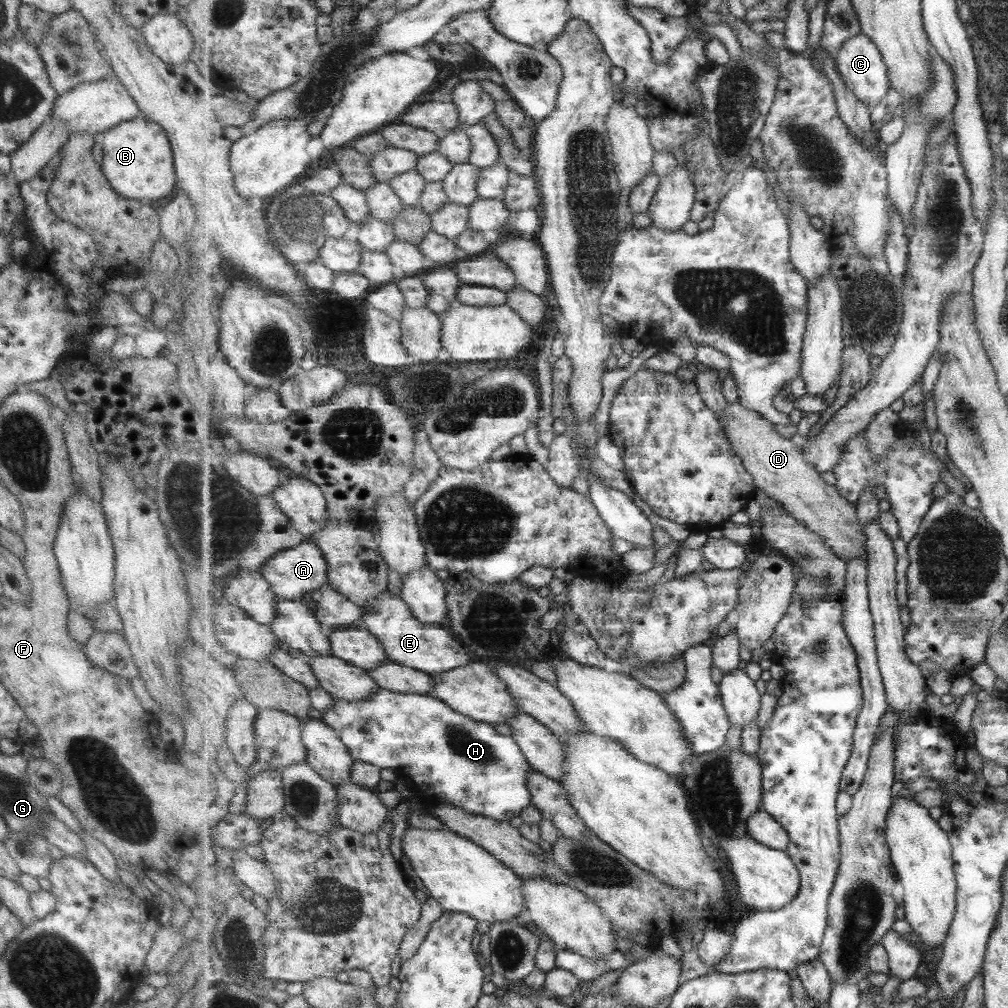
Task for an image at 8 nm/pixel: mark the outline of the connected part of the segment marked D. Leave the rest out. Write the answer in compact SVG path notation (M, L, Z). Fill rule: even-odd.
M729 402L726 410L719 415L719 420L736 456L742 459L745 468L752 473L758 488L764 490L769 498L778 501L798 521L826 538L827 544L845 562L856 558L868 561L868 536L860 524L856 504L848 502L836 485L829 485L821 478L817 469L808 463L803 447L796 446L791 439L781 437L775 424L765 420L759 412L745 408L740 402Z

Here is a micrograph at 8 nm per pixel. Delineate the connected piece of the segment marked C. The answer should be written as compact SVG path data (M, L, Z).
M860 34L847 40L839 49L835 61L837 70L840 72L847 88L854 92L863 104L872 107L874 104L885 100L885 96L887 96L891 87L888 65L884 61L880 49L868 36Z

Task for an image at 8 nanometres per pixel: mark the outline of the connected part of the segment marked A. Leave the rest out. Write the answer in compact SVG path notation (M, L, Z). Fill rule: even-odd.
M309 540L297 545L295 548L287 548L272 556L261 572L271 583L275 596L282 600L300 601L310 592L323 588L330 584L328 577L328 562L324 552L317 544Z

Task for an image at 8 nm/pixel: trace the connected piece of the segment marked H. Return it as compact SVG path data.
M381 688L373 696L365 700L353 702L333 697L333 701L334 704L323 713L323 720L331 726L331 728L336 729L336 731L341 734L342 741L348 746L348 750L352 753L353 758L356 760L364 760L379 768L391 768L397 772L399 769L404 768L404 774L413 778L416 784L415 788L419 794L422 795L423 792L427 790L426 799L423 800L423 803L426 805L433 805L437 802L440 802L440 804L452 804L457 808L464 808L467 812L472 812L473 814L480 814L481 816L488 816L495 820L505 821L509 821L511 818L515 818L515 816L520 816L525 808L529 808L533 805L532 792L528 784L530 774L534 768L529 764L525 754L523 754L521 746L517 744L512 737L507 738L507 736L501 736L501 734L497 732L495 725L473 720L469 718L469 716L465 716L457 712L456 709L451 708L445 701L429 694L393 692L392 690Z

